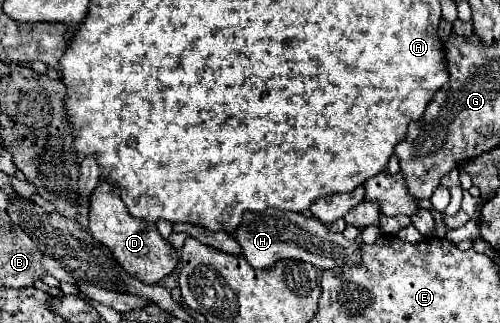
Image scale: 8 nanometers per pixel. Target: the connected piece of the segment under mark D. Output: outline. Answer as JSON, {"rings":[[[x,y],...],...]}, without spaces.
{"rings":[[[100,181],[90,195],[90,225],[88,231],[108,249],[112,249],[114,257],[120,265],[134,277],[142,279],[144,283],[158,283],[162,277],[174,271],[178,263],[176,249],[158,233],[156,225],[148,225],[144,219],[132,217],[126,211],[126,205],[120,199],[120,189],[108,181]]]}

